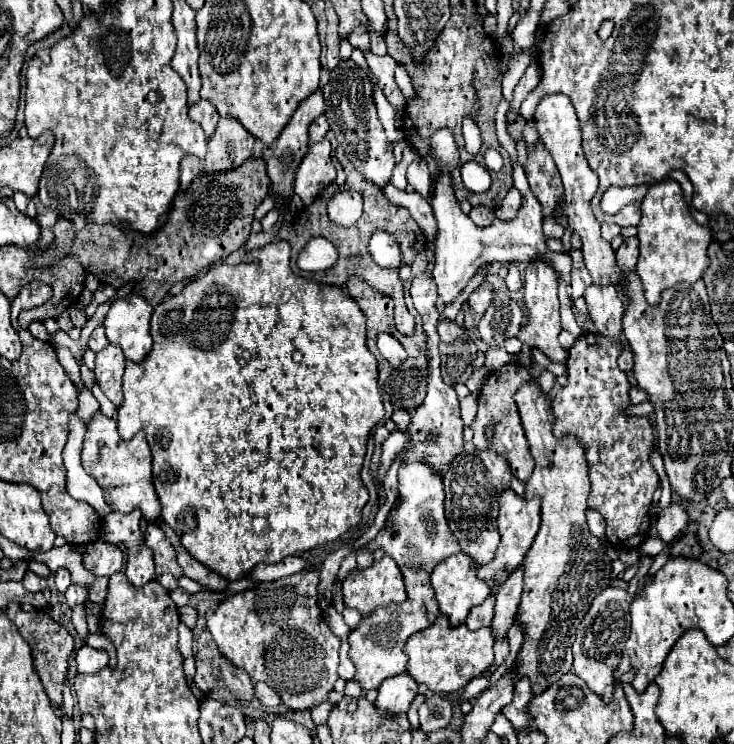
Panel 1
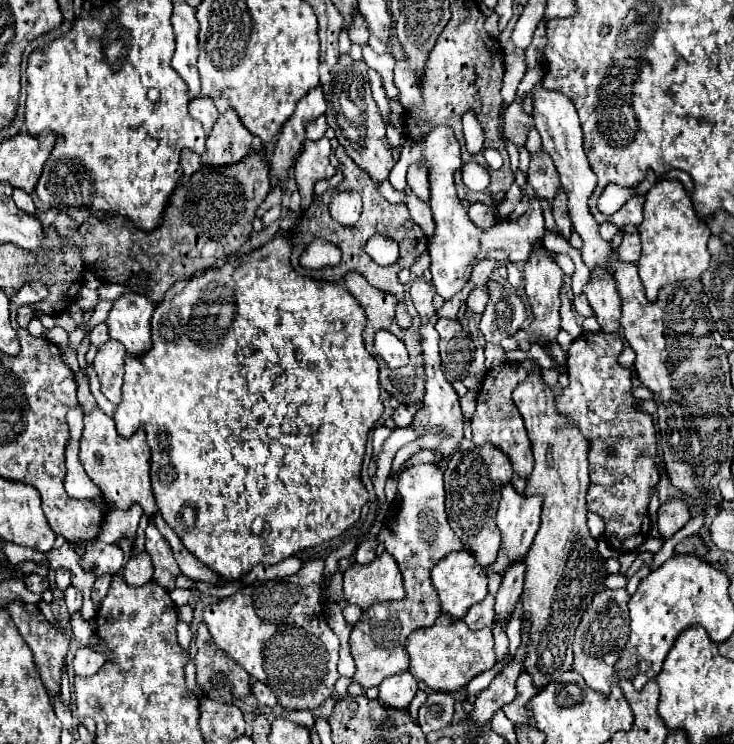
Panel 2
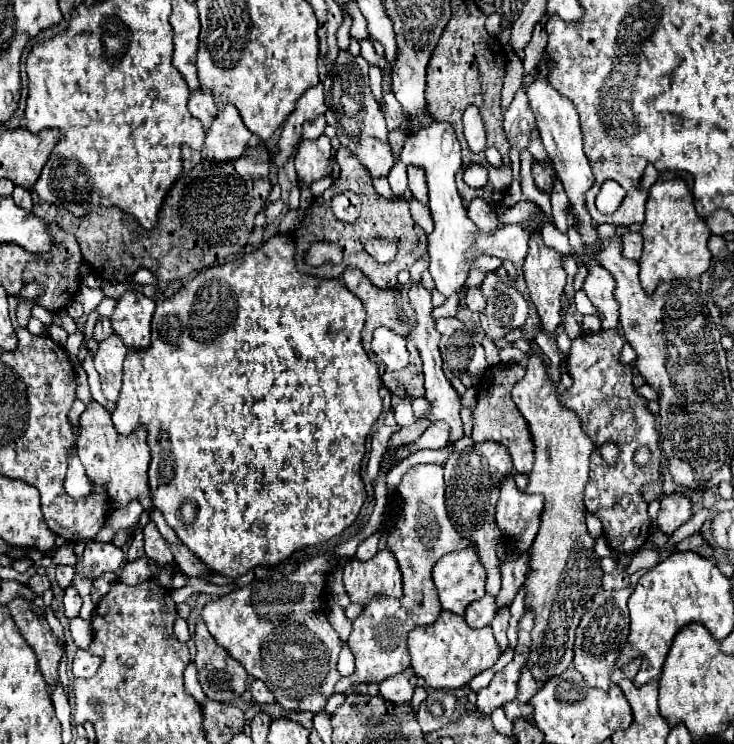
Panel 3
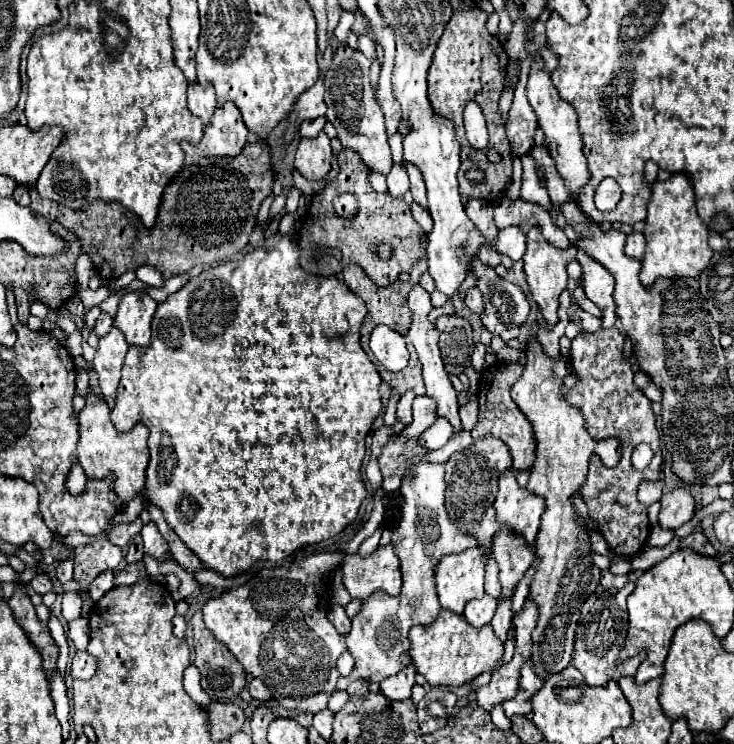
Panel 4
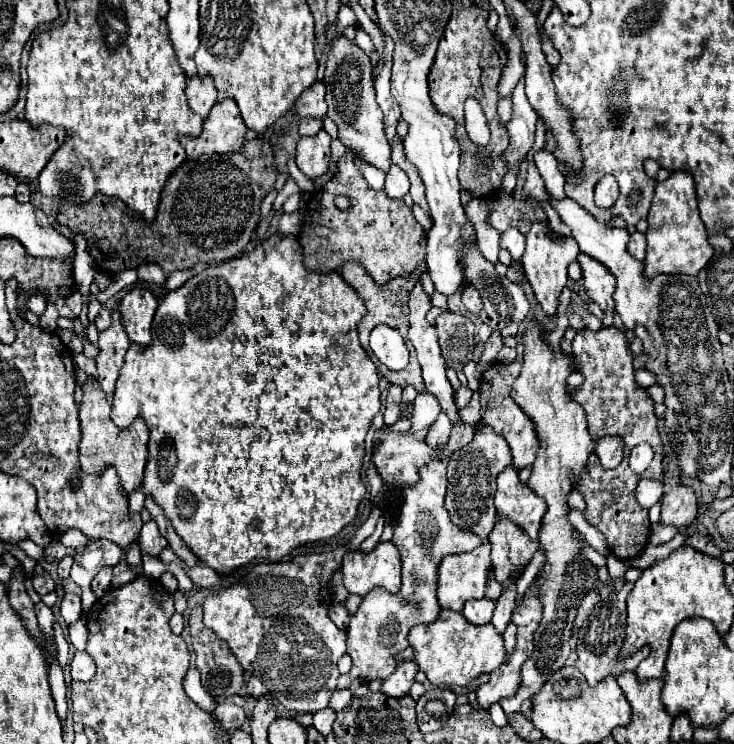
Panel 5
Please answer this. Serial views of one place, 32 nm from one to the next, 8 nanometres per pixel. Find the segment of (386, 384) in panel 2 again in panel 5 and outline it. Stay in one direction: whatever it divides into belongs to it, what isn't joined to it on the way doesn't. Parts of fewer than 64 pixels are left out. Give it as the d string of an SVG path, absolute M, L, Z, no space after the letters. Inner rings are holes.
M406 342L406 346L410 350L410 364L404 370L400 370L400 372L392 372L392 370L386 370L386 368L382 368L380 372L382 372L382 376L390 384L396 384L400 388L414 386L416 392L422 392L424 390L424 382L422 382L422 376L420 376L420 364L416 360L416 352L414 352L414 348L412 348L410 342Z

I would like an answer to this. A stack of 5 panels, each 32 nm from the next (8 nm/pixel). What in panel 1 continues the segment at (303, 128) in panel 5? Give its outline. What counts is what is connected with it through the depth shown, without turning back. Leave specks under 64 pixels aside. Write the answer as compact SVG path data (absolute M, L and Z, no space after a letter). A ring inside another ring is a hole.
M326 116L316 118L316 120L312 122L312 126L310 126L310 142L320 142L320 140L324 140L324 136L326 136L328 130L330 130L330 126L328 126Z

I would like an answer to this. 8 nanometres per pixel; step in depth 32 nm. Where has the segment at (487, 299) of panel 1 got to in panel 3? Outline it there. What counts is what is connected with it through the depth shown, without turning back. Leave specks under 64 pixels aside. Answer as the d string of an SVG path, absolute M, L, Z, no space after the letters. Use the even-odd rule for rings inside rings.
M470 288L468 294L466 294L466 306L472 310L472 312L484 312L486 308L486 298L482 296L480 288Z

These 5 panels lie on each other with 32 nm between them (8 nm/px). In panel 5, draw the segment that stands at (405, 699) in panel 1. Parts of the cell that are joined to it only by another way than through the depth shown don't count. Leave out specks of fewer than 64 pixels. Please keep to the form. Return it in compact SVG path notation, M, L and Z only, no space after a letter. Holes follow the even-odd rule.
M410 660L410 662L404 662L398 666L398 670L388 676L386 680L382 680L382 692L390 698L404 698L408 696L410 692L410 686L414 684L414 676L416 676L416 664Z

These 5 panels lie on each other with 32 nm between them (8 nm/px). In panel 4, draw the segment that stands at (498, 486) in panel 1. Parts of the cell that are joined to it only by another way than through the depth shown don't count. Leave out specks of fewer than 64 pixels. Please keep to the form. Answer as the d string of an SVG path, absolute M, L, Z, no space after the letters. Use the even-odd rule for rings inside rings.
M486 436L468 450L454 452L450 460L446 462L446 508L450 514L452 524L460 528L462 532L476 536L480 548L488 548L488 564L486 564L486 594L498 598L500 596L500 580L498 580L498 564L492 558L492 538L498 532L496 512L494 512L494 500L496 500L496 488L498 478L502 472L512 468L512 456L508 448L504 448L500 440L494 436Z

